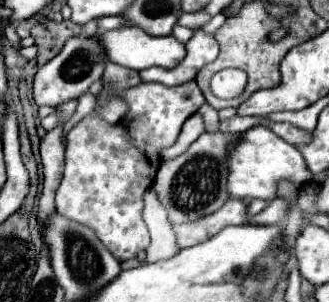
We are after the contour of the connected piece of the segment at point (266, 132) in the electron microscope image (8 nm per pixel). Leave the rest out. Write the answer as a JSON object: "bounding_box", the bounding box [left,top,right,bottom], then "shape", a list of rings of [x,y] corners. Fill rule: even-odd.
{"bounding_box":[229,127,311,201],"shape":[[[253,127],[249,129],[241,141],[235,143],[229,155],[229,193],[235,199],[265,199],[271,201],[277,197],[277,189],[281,181],[289,181],[295,187],[301,187],[311,181],[311,171],[305,165],[301,151],[279,135],[275,135],[269,127]]]}

